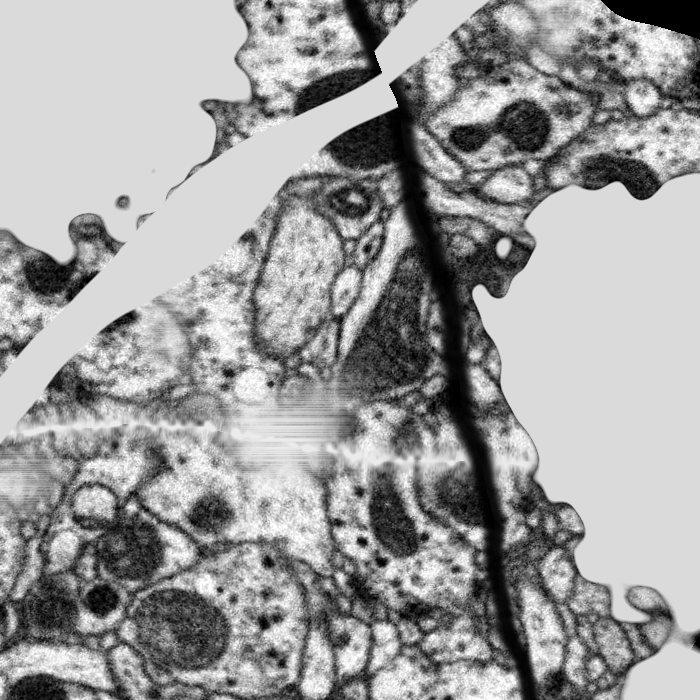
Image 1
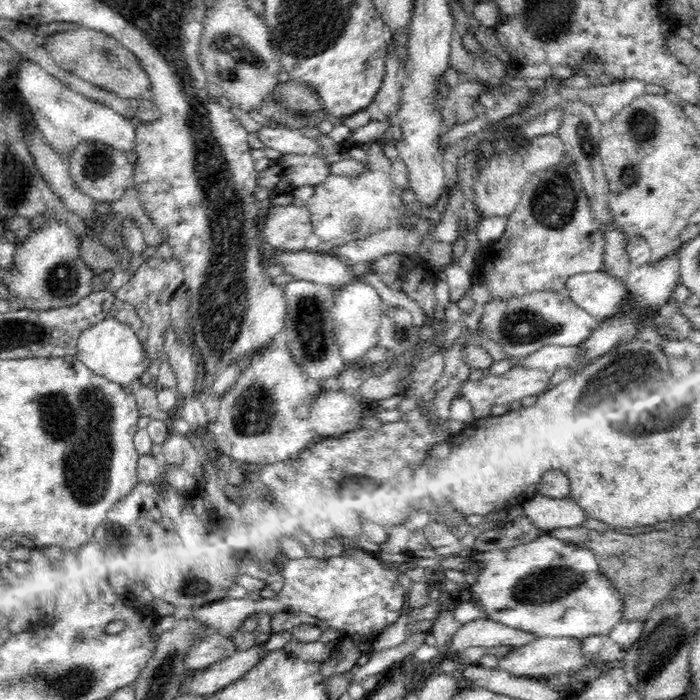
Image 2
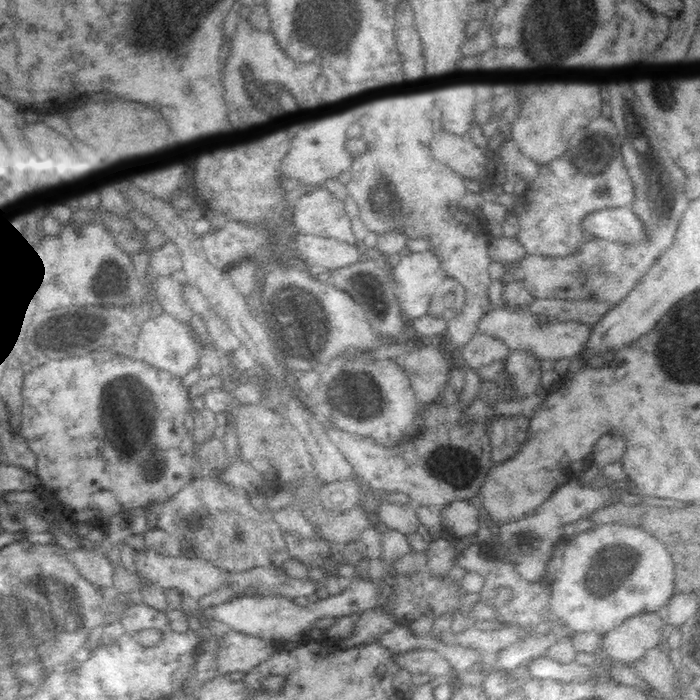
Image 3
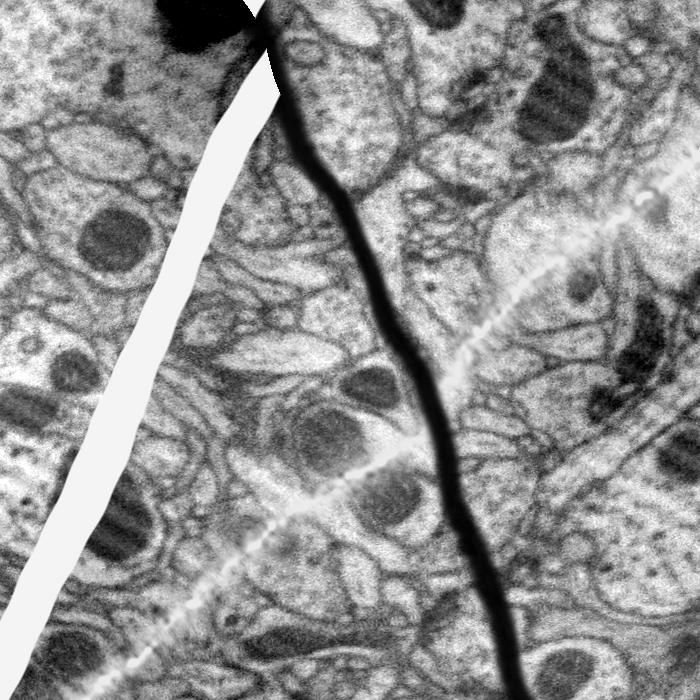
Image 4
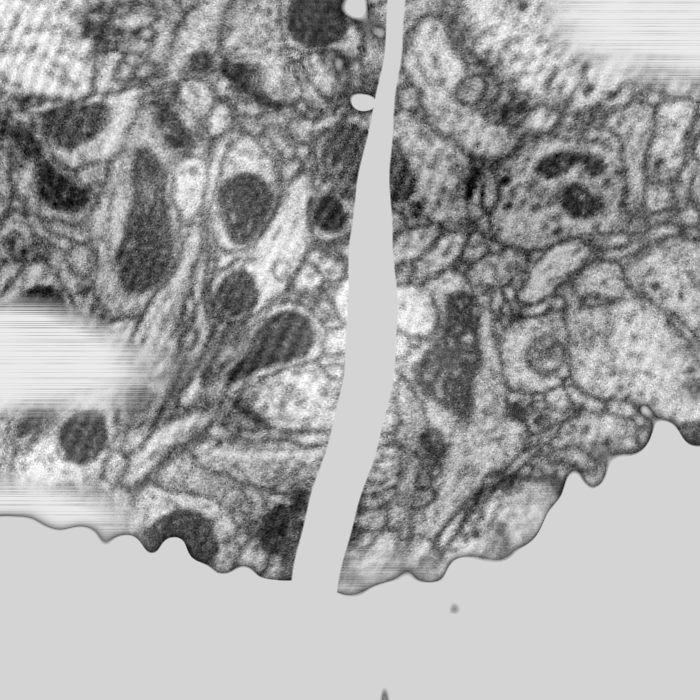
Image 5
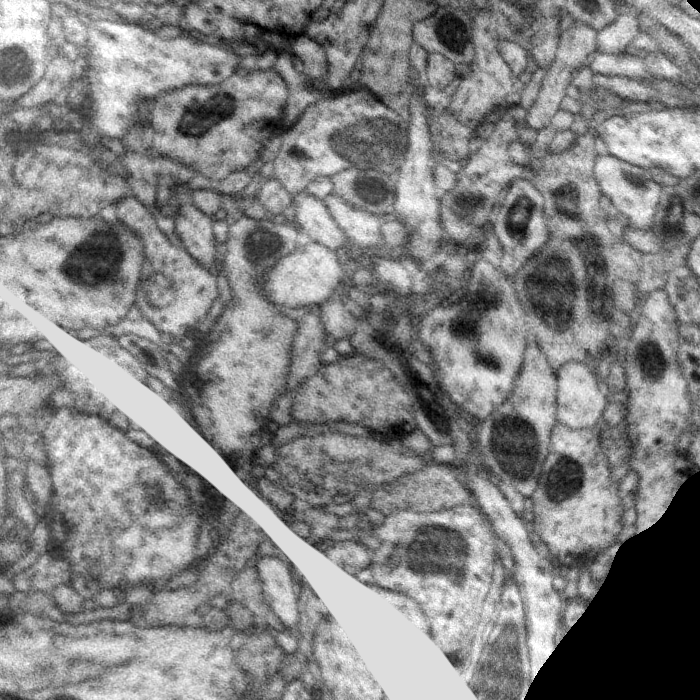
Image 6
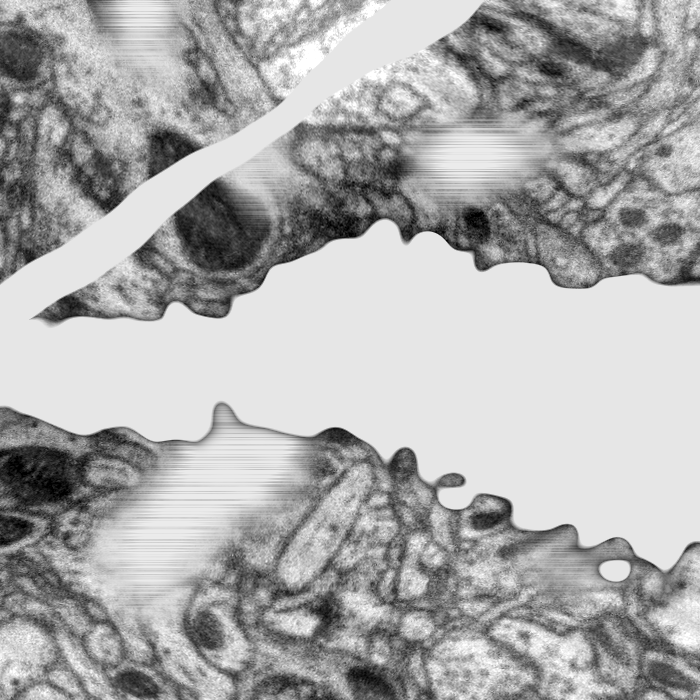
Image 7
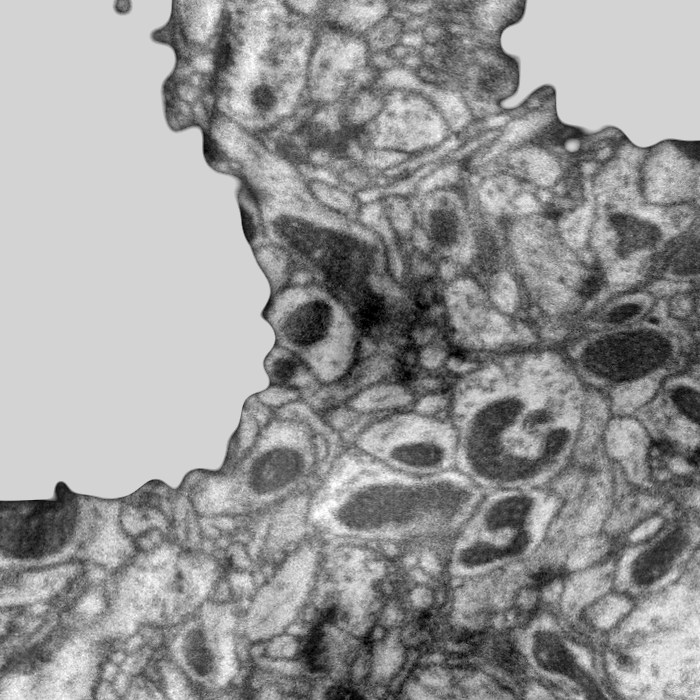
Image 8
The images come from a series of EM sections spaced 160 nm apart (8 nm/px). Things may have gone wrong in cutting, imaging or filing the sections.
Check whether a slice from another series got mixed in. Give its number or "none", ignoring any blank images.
1

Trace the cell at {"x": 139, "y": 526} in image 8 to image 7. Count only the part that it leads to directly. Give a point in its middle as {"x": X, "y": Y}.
{"x": 102, "y": 472}

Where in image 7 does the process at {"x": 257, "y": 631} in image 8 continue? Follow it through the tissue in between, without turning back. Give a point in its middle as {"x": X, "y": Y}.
{"x": 314, "y": 544}

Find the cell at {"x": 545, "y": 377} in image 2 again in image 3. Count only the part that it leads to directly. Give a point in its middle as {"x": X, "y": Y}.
{"x": 519, "y": 331}

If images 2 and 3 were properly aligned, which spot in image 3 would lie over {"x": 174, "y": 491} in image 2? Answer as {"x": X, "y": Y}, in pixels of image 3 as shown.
{"x": 261, "y": 468}

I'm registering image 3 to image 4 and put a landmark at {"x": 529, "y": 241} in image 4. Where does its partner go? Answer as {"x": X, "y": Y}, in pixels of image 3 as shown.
{"x": 549, "y": 107}

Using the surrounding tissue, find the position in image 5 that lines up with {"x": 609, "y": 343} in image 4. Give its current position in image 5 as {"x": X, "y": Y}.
{"x": 610, "y": 230}

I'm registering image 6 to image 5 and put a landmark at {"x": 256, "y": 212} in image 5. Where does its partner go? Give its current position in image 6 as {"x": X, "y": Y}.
{"x": 448, "y": 213}

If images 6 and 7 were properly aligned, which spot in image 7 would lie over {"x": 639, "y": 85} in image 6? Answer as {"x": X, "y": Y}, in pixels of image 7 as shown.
{"x": 480, "y": 697}

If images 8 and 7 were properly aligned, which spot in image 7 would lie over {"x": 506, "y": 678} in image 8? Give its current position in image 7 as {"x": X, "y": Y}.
{"x": 538, "y": 633}

